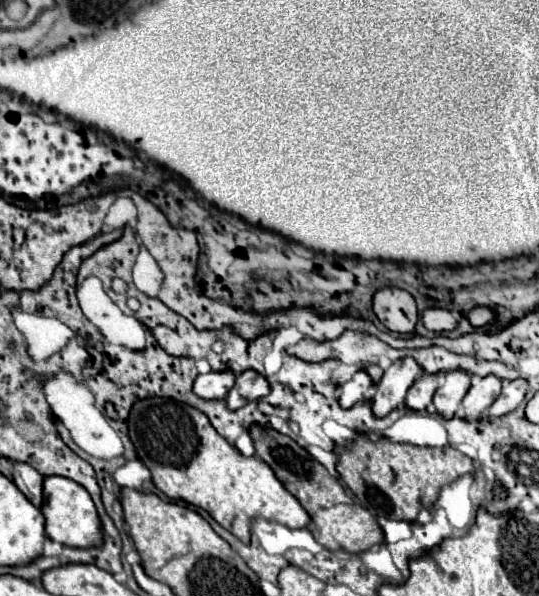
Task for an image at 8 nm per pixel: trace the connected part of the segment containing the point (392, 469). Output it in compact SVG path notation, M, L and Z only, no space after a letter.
M357 437L351 445L335 445L339 457L337 473L349 491L361 501L371 515L389 519L415 521L421 507L431 507L439 495L439 487L457 479L463 473L473 473L473 463L453 447L417 447L393 443L385 437L371 441Z

